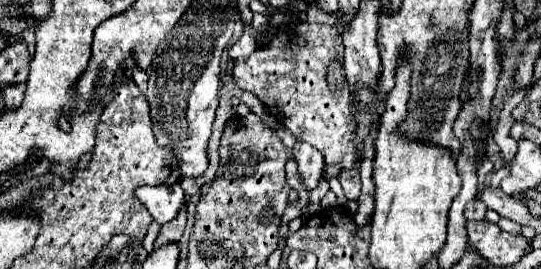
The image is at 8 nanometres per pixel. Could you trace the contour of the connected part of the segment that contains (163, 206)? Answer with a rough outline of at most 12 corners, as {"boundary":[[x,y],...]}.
{"boundary":[[178,183],[138,187],[134,197],[160,223],[182,207]]}

